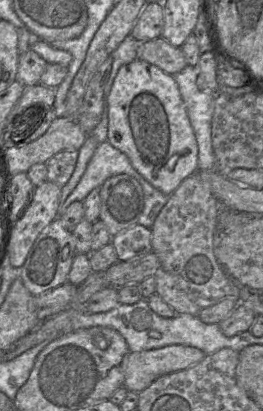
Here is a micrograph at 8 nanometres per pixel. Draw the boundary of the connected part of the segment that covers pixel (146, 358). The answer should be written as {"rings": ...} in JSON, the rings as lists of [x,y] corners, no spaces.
{"rings":[[[169,345],[148,351],[130,352],[126,357],[124,386],[140,393],[157,378],[189,368],[206,357],[200,349]]]}

